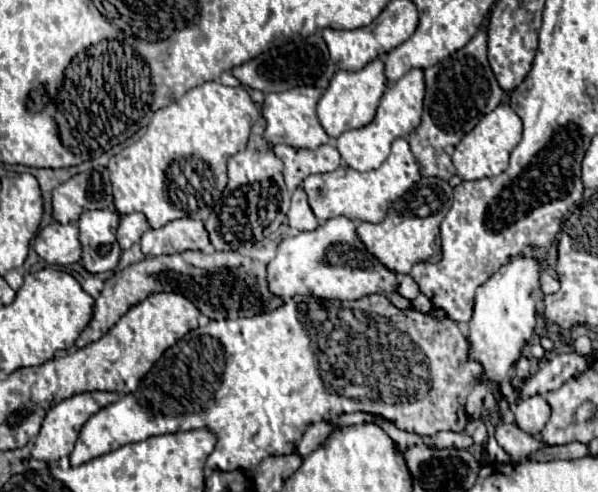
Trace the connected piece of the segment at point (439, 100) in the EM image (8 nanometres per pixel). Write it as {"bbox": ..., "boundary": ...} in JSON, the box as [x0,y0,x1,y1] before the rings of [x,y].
{"bbox":[407,30,503,180],"boundary":[[[479,30],[477,36],[473,36],[473,40],[465,48],[457,50],[455,54],[441,60],[439,64],[425,68],[423,72],[425,72],[425,86],[427,86],[423,118],[421,118],[421,124],[413,132],[409,132],[407,142],[421,166],[423,176],[439,176],[443,180],[449,180],[455,174],[451,154],[457,142],[469,130],[475,128],[481,116],[497,108],[503,98],[503,90],[497,84],[487,62],[485,30]]]}

